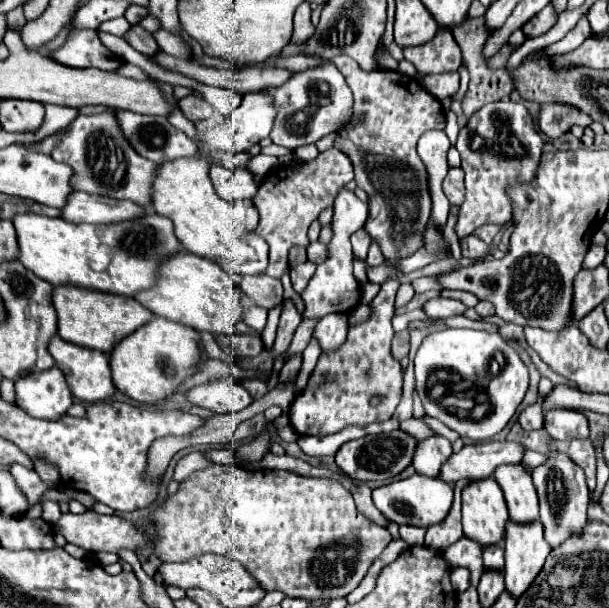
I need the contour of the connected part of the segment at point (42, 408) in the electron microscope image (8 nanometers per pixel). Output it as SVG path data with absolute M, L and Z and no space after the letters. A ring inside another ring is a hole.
M58 367L16 381L16 405L36 419L62 419L74 397Z

